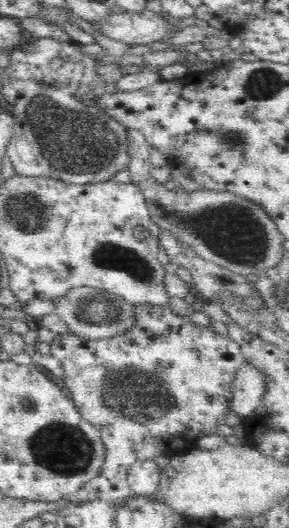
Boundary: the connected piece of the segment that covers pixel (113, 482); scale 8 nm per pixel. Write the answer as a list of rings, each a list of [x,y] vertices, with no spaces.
[[[131,303],[131,311],[131,328],[110,337],[91,340],[70,331],[45,337],[45,347],[62,363],[64,385],[72,393],[70,397],[76,407],[80,407],[84,420],[98,429],[107,449],[100,471],[74,496],[68,497],[71,501],[103,499],[120,505],[131,496],[126,472],[135,459],[150,458],[170,463],[182,452],[194,448],[193,442],[198,437],[233,431],[233,421],[228,415],[230,383],[245,365],[239,345],[219,327],[188,321],[185,311],[178,305]]]

